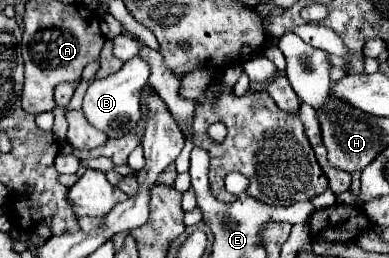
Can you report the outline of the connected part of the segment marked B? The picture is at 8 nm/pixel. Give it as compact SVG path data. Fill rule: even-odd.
M135 55L133 59L125 61L125 65L105 77L105 79L93 79L87 93L85 93L85 101L83 101L83 113L87 117L87 121L101 129L107 137L123 137L127 135L137 123L139 123L139 91L141 87L147 83L151 75L149 63L145 59L141 59L139 55Z

